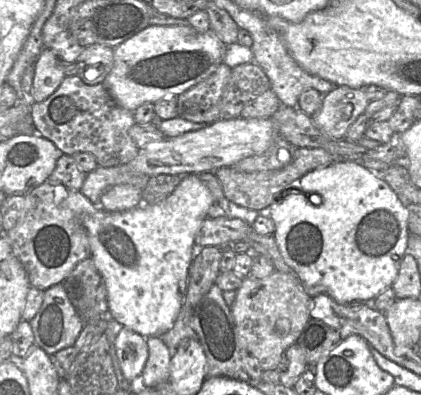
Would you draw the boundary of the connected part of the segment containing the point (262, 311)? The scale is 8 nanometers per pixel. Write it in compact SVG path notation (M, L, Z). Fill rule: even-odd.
M274 270L263 279L250 275L242 279L231 312L241 345L258 361L263 371L277 370L286 350L298 342L311 319L312 298L294 273Z

